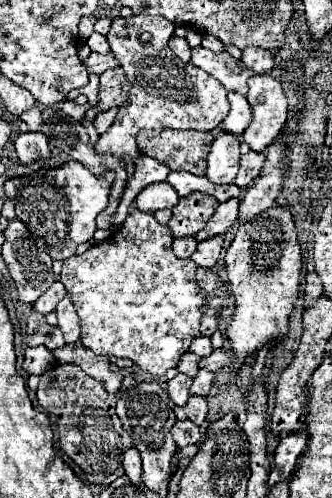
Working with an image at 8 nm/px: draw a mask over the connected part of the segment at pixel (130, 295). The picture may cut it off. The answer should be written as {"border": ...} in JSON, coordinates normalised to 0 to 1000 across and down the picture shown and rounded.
{"border":[[[395,422],[370,454],[328,482],[274,494],[250,510],[226,510],[190,526],[184,566],[202,590],[220,598],[238,655],[244,691],[298,715],[389,719],[425,743],[455,755],[497,755],[509,739],[527,739],[545,711],[569,703],[581,679],[605,675],[599,651],[617,614],[617,586],[587,566],[593,530],[569,522],[539,522],[521,510],[521,470],[503,450],[479,450],[461,426]]]}

